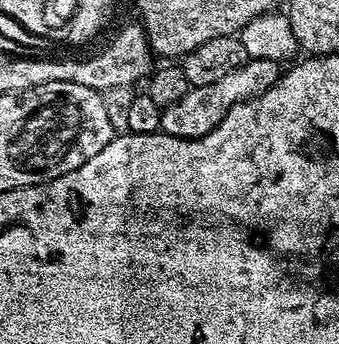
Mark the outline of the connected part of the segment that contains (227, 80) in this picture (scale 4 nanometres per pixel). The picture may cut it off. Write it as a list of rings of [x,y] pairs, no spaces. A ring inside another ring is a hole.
[[[249,60],[238,70],[224,75],[218,82],[210,82],[210,86],[189,87],[188,93],[178,98],[178,102],[161,111],[160,131],[167,136],[177,136],[187,140],[210,134],[210,130],[214,130],[214,126],[222,122],[222,118],[235,104],[240,104],[243,100],[251,100],[254,94],[276,83],[281,75],[281,65],[275,60]]]

